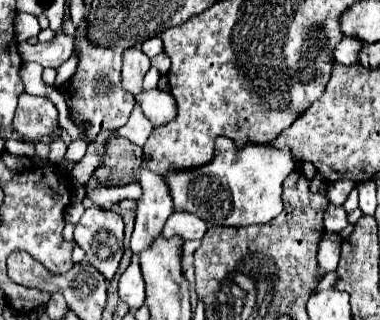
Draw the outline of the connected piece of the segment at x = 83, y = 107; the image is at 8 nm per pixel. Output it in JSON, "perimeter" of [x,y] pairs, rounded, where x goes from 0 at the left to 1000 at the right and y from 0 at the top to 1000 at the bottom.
{"perimeter":[[[218,66],[213,84],[197,103],[197,153],[208,153],[208,209],[203,228],[161,272],[176,328],[187,341],[187,359],[203,378],[234,378],[239,397],[229,403],[234,441],[276,403],[313,403],[334,384],[345,347],[350,347],[350,297],[318,278],[318,172],[324,153],[313,147],[255,147],[239,141],[224,116],[224,84],[229,72]]]}

